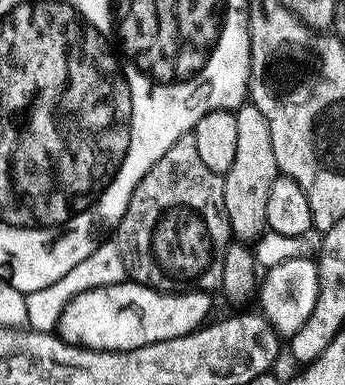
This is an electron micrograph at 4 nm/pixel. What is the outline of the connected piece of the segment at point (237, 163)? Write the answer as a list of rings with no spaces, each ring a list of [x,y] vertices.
[[[244,103],[234,110],[237,119],[237,152],[233,167],[222,174],[225,191],[225,215],[231,224],[232,234],[240,242],[251,243],[267,229],[265,206],[269,203],[269,190],[281,176],[277,155],[273,155],[273,135],[269,135],[269,123],[256,105]]]

